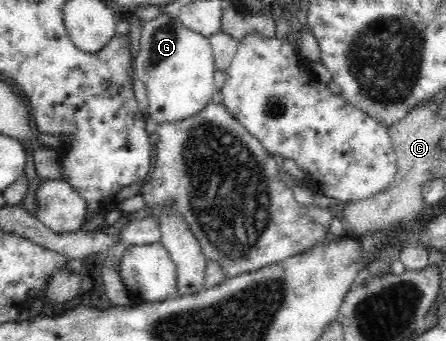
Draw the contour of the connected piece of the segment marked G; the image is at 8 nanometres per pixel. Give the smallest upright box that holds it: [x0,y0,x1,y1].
[134,16,215,122]

